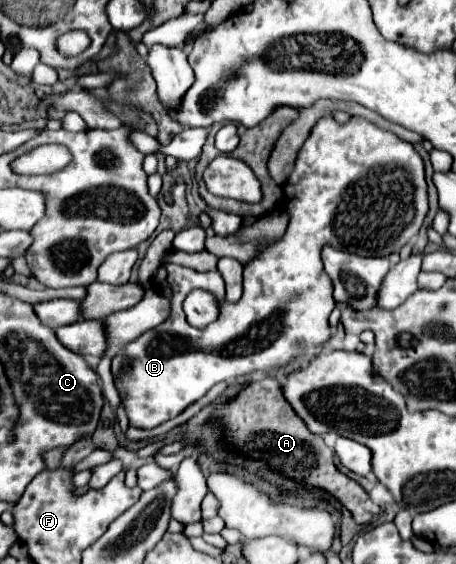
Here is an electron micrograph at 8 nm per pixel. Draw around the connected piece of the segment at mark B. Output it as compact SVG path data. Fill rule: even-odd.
M326 115L314 123L306 143L298 151L294 171L282 187L280 209L290 217L288 229L276 243L262 245L258 255L244 265L243 294L237 303L223 301L225 285L218 270L201 273L172 263L164 263L158 269L152 287L158 295L170 299L170 317L126 345L124 367L120 375L114 377L114 387L122 397L122 405L132 427L154 429L180 415L216 383L232 381L238 375L278 369L292 357L328 341L328 315L336 301L332 297L332 279L322 269L322 247L332 245L340 251L364 257L388 257L390 253L400 251L418 233L428 213L424 161L412 143L400 139L392 131L376 127L364 117L354 115L346 123L336 123ZM194 289L212 292L219 300L218 319L204 329L192 327L182 311L182 301Z

